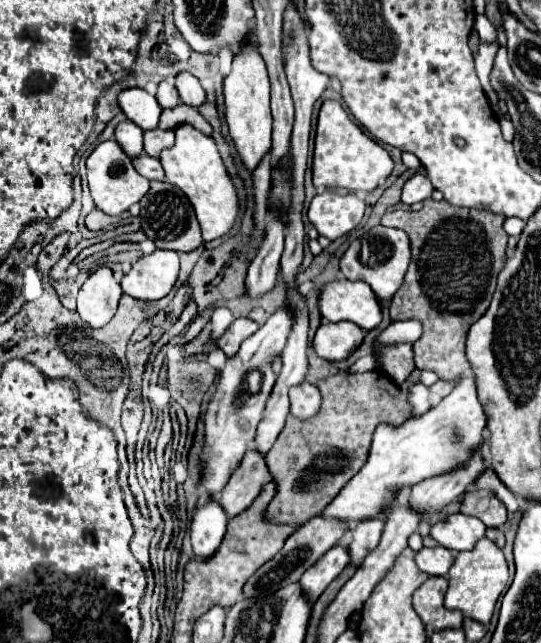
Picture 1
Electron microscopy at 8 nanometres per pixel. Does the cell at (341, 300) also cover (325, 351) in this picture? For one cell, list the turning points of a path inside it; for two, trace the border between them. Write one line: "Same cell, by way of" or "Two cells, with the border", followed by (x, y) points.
Two cells, with the border (323, 320), (328, 320), (332, 323), (351, 321), (365, 329), (366, 333)

